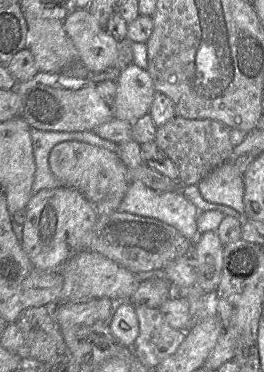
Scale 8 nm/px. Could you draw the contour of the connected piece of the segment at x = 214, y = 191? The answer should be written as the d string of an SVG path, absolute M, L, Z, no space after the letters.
M233 160L218 166L196 186L207 201L231 207L244 214L244 175Z

